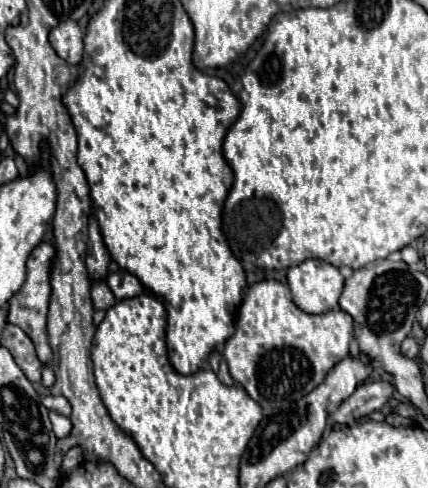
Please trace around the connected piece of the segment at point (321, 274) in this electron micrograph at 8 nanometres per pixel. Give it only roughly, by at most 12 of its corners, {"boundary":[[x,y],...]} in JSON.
{"boundary":[[326,261],[288,269],[294,303],[320,315],[338,307],[344,277]]}

